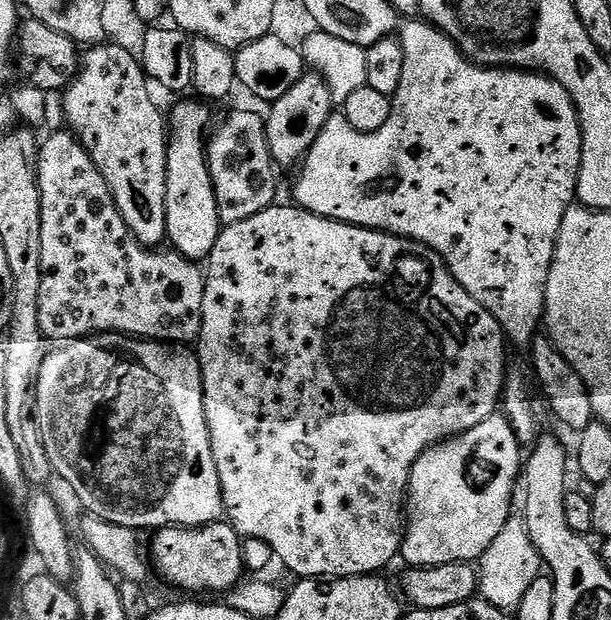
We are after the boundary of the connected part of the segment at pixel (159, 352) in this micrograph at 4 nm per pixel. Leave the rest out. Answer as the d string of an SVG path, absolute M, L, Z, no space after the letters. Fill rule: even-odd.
M93 334L89 338L56 345L43 358L35 381L35 419L41 428L41 440L45 440L45 452L49 452L54 477L60 478L75 493L76 500L84 506L87 514L96 514L101 520L136 532L154 532L165 526L207 526L224 517L223 493L217 476L217 464L213 464L213 448L205 420L203 377L198 357L187 350L190 349L129 338L125 334Z

